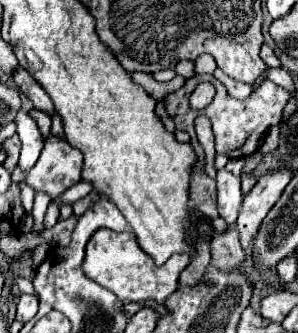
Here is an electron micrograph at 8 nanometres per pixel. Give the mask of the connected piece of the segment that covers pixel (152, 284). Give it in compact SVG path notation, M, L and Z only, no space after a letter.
M107 228L97 230L91 240L87 242L87 254L83 262L83 270L89 278L99 282L103 288L111 290L119 296L123 302L145 302L149 298L157 300L159 304L165 304L167 296L171 296L179 286L179 274L189 266L191 256L189 254L177 254L171 256L163 266L155 266L153 258L147 256L133 232L113 232Z

